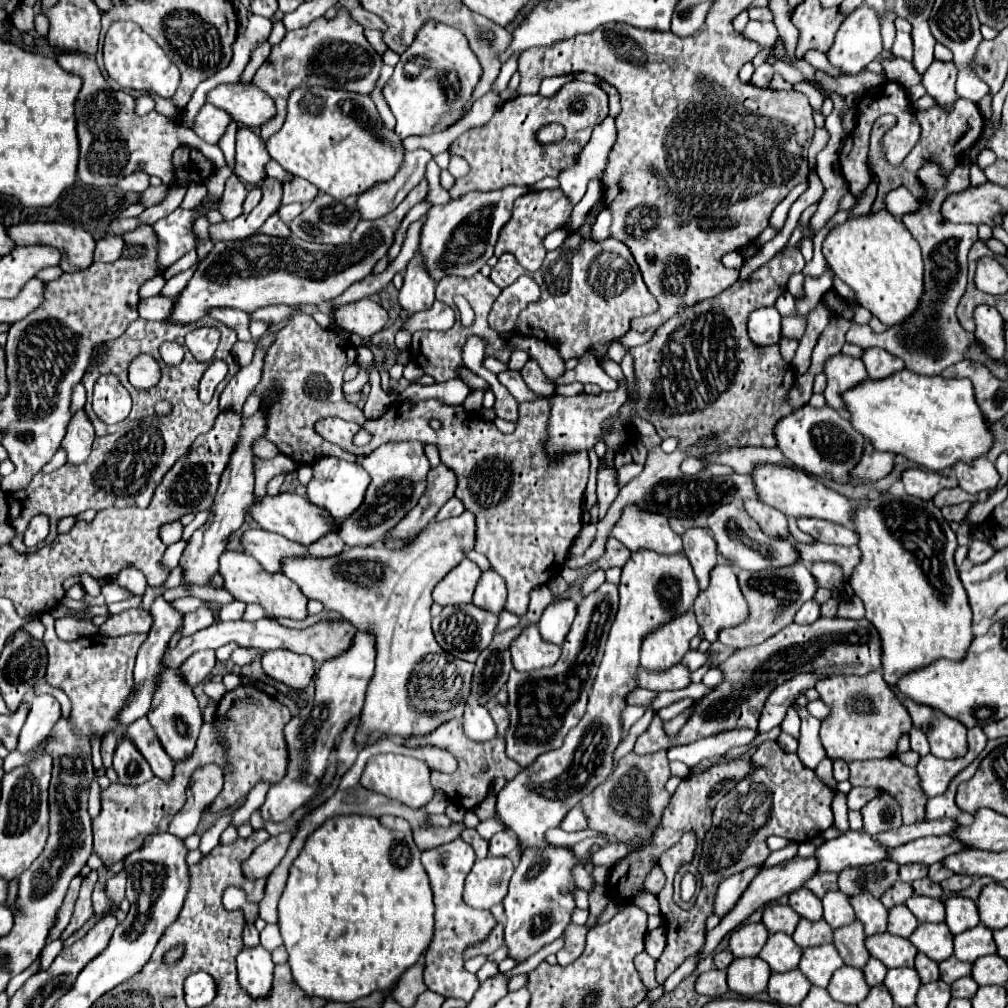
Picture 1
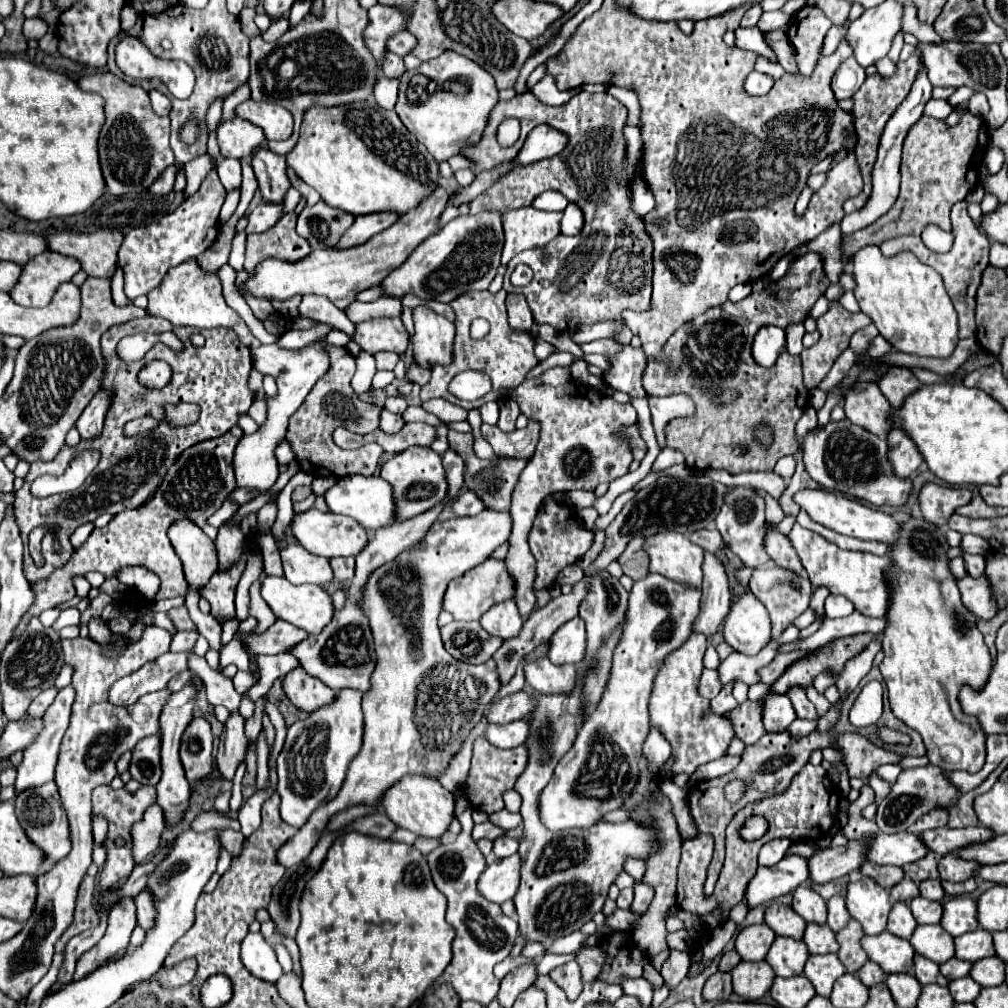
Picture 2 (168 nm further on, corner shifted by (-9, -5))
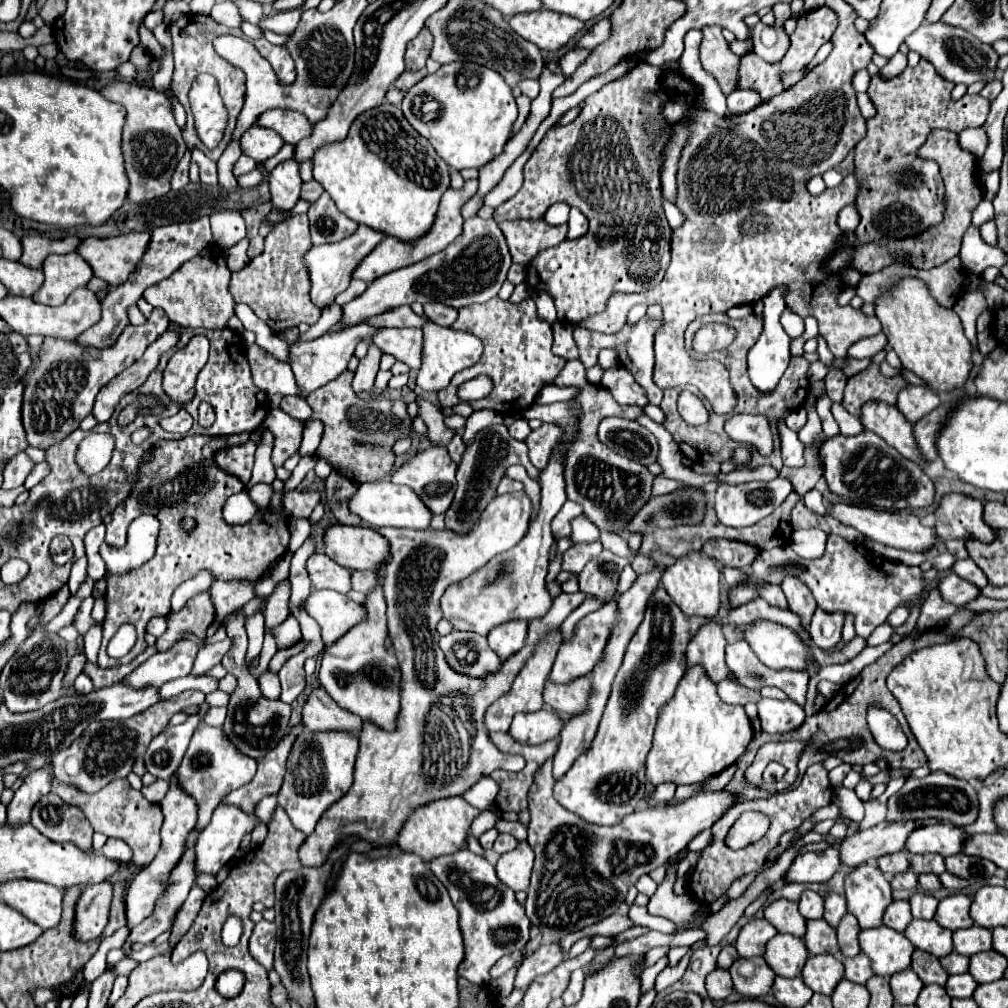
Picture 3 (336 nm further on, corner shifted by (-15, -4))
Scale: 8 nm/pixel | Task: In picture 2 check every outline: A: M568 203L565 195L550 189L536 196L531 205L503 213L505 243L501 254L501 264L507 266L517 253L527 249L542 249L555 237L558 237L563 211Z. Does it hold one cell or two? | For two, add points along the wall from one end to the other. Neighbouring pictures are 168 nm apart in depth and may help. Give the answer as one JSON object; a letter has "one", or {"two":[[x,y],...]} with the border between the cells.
{"A":{"two":[[531,206],[544,210],[562,211]]}}

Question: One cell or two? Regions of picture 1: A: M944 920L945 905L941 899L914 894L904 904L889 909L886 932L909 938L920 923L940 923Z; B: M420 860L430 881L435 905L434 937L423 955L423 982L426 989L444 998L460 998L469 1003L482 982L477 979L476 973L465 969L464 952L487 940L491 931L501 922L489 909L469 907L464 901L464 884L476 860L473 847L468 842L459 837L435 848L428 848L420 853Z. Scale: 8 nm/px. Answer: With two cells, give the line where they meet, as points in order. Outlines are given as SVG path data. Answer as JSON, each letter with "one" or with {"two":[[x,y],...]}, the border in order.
{"A":{"two":[[904,903],[911,913],[920,922]]},"B":"one"}

